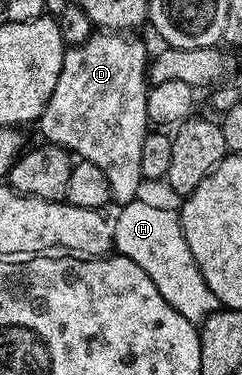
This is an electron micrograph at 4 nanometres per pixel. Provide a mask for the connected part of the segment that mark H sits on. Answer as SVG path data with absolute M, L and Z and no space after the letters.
M136 198L133 202L122 205L118 209L119 217L114 217L115 230L114 251L118 255L129 258L153 278L153 286L161 290L161 298L177 310L185 318L193 322L202 322L212 312L220 311L219 300L209 290L193 254L189 250L189 242L185 242L185 234L181 230L179 213L173 207L162 208L159 204L150 204L144 198Z

